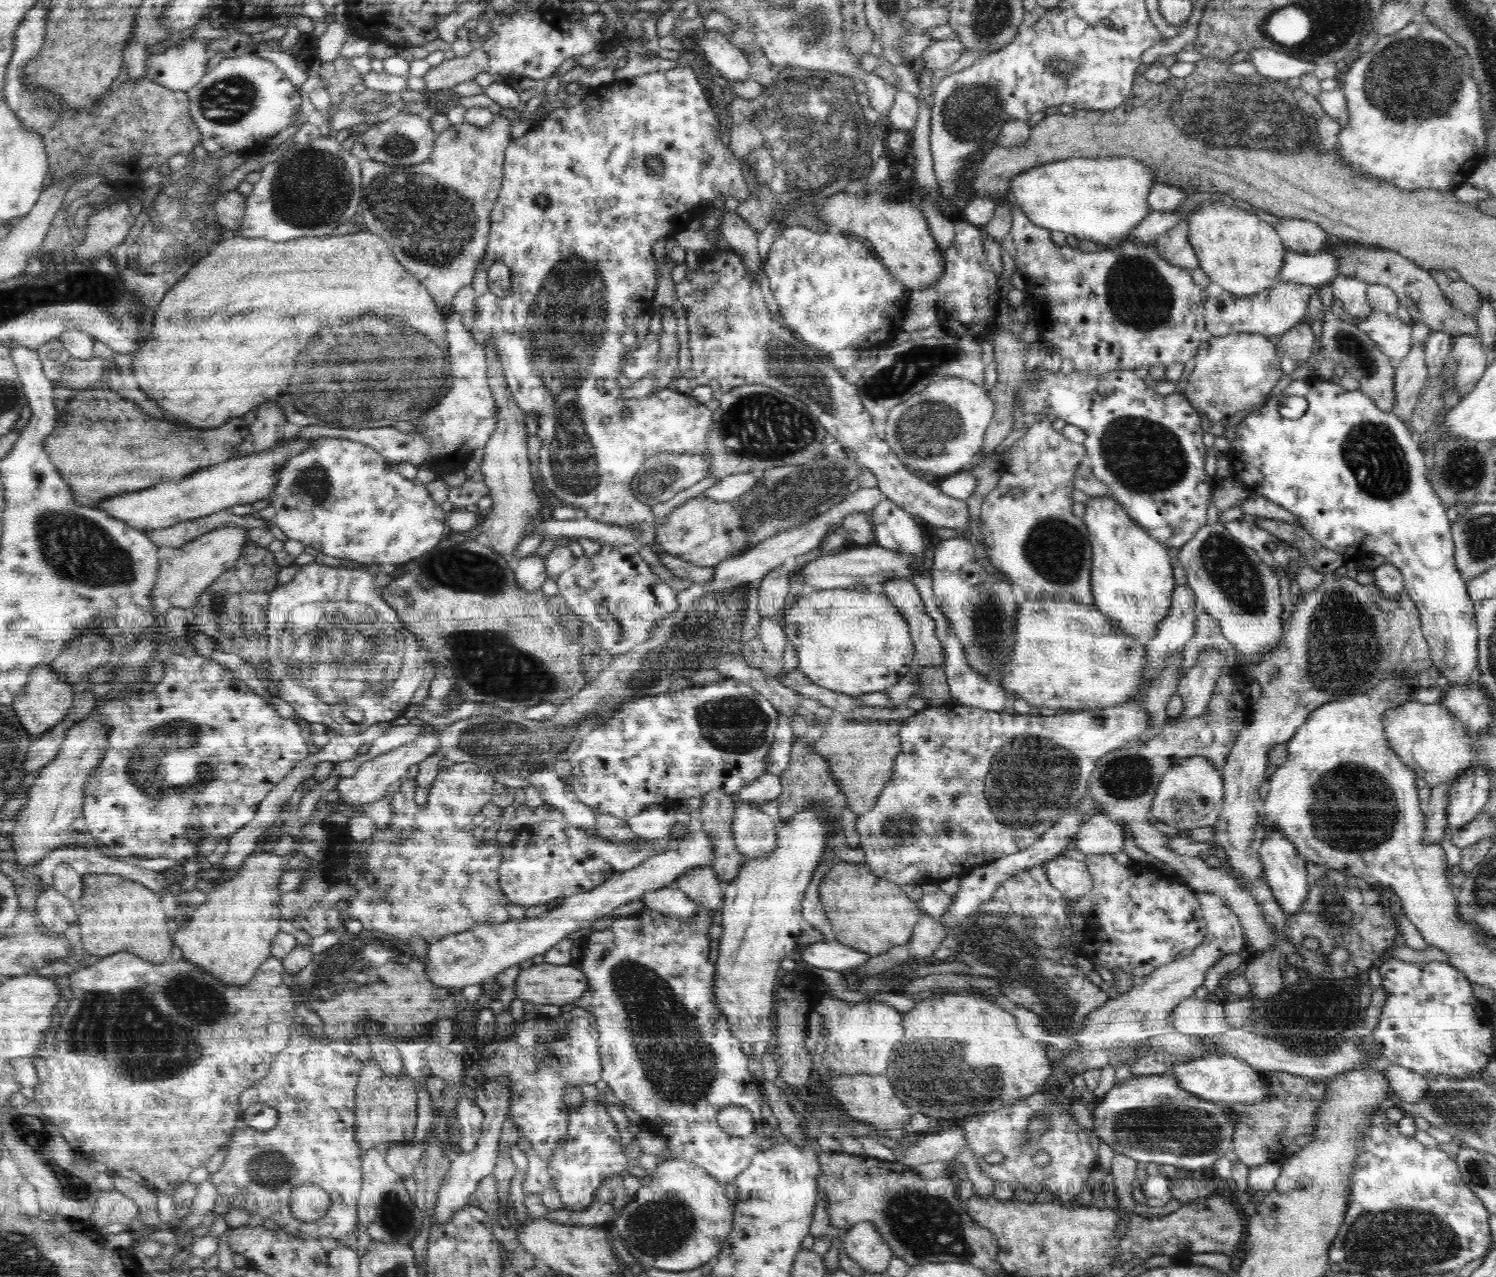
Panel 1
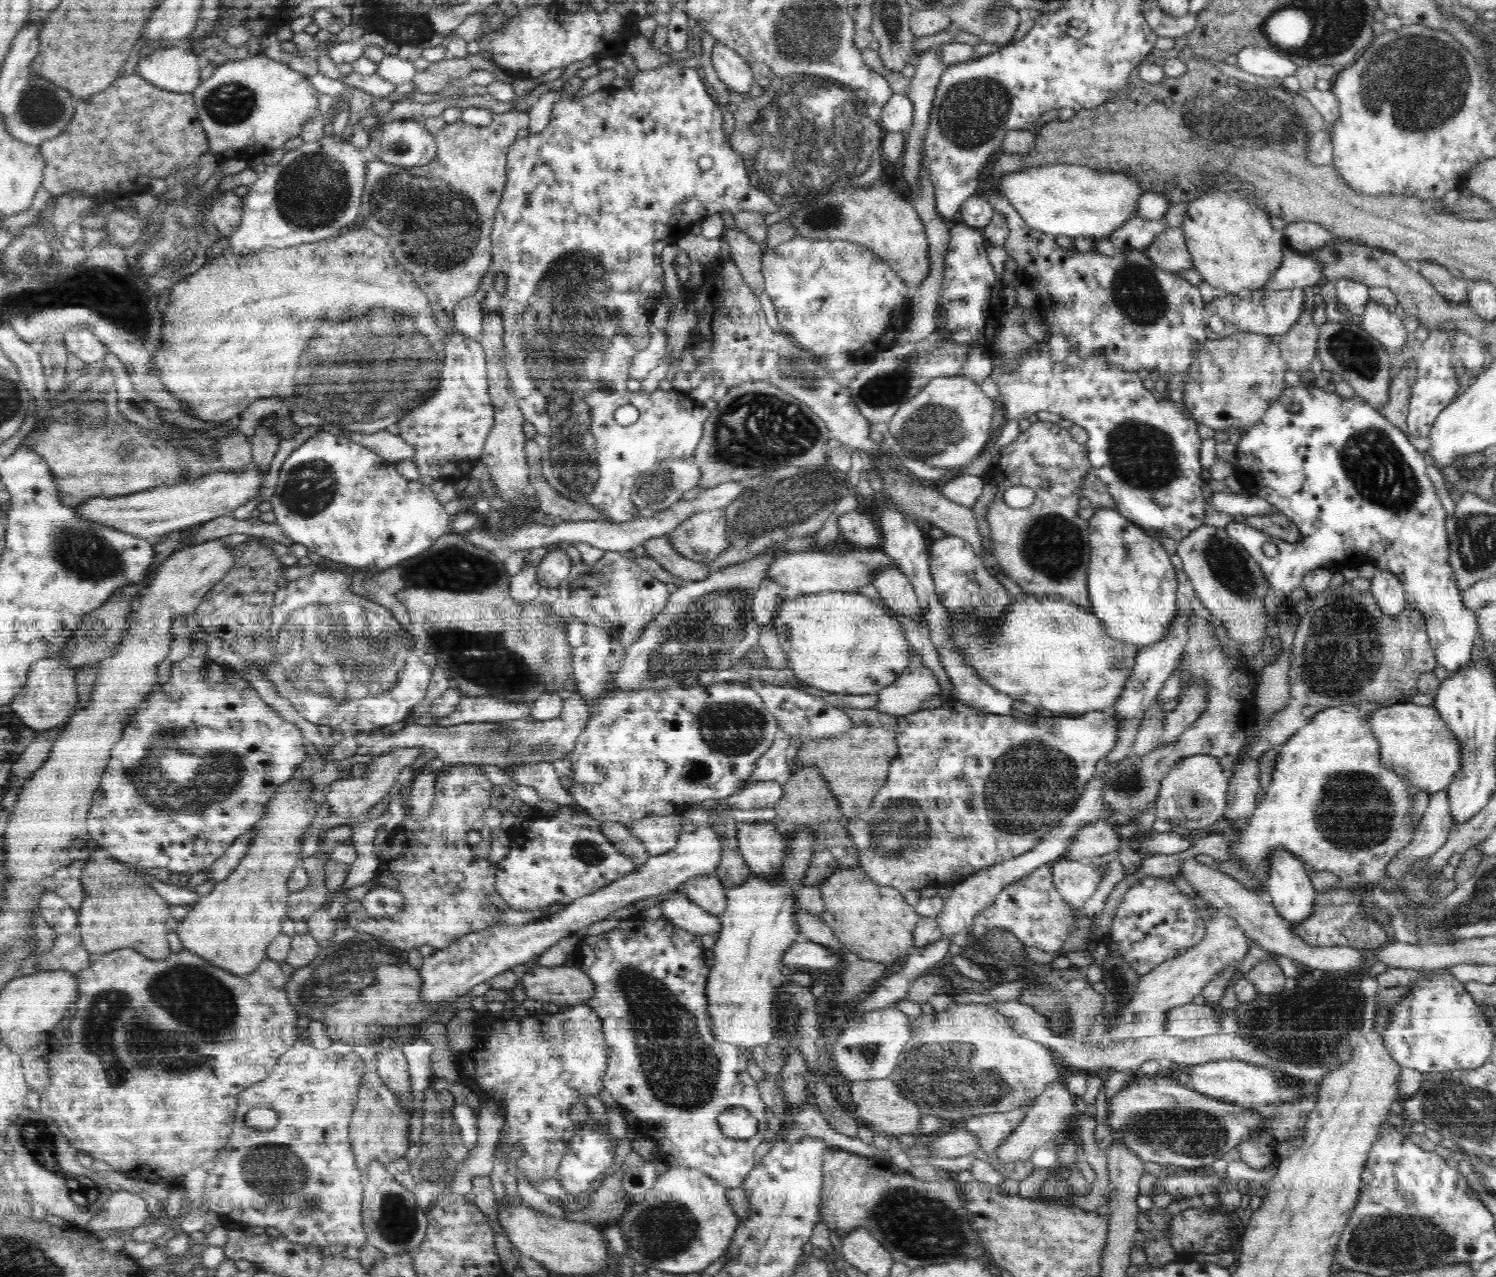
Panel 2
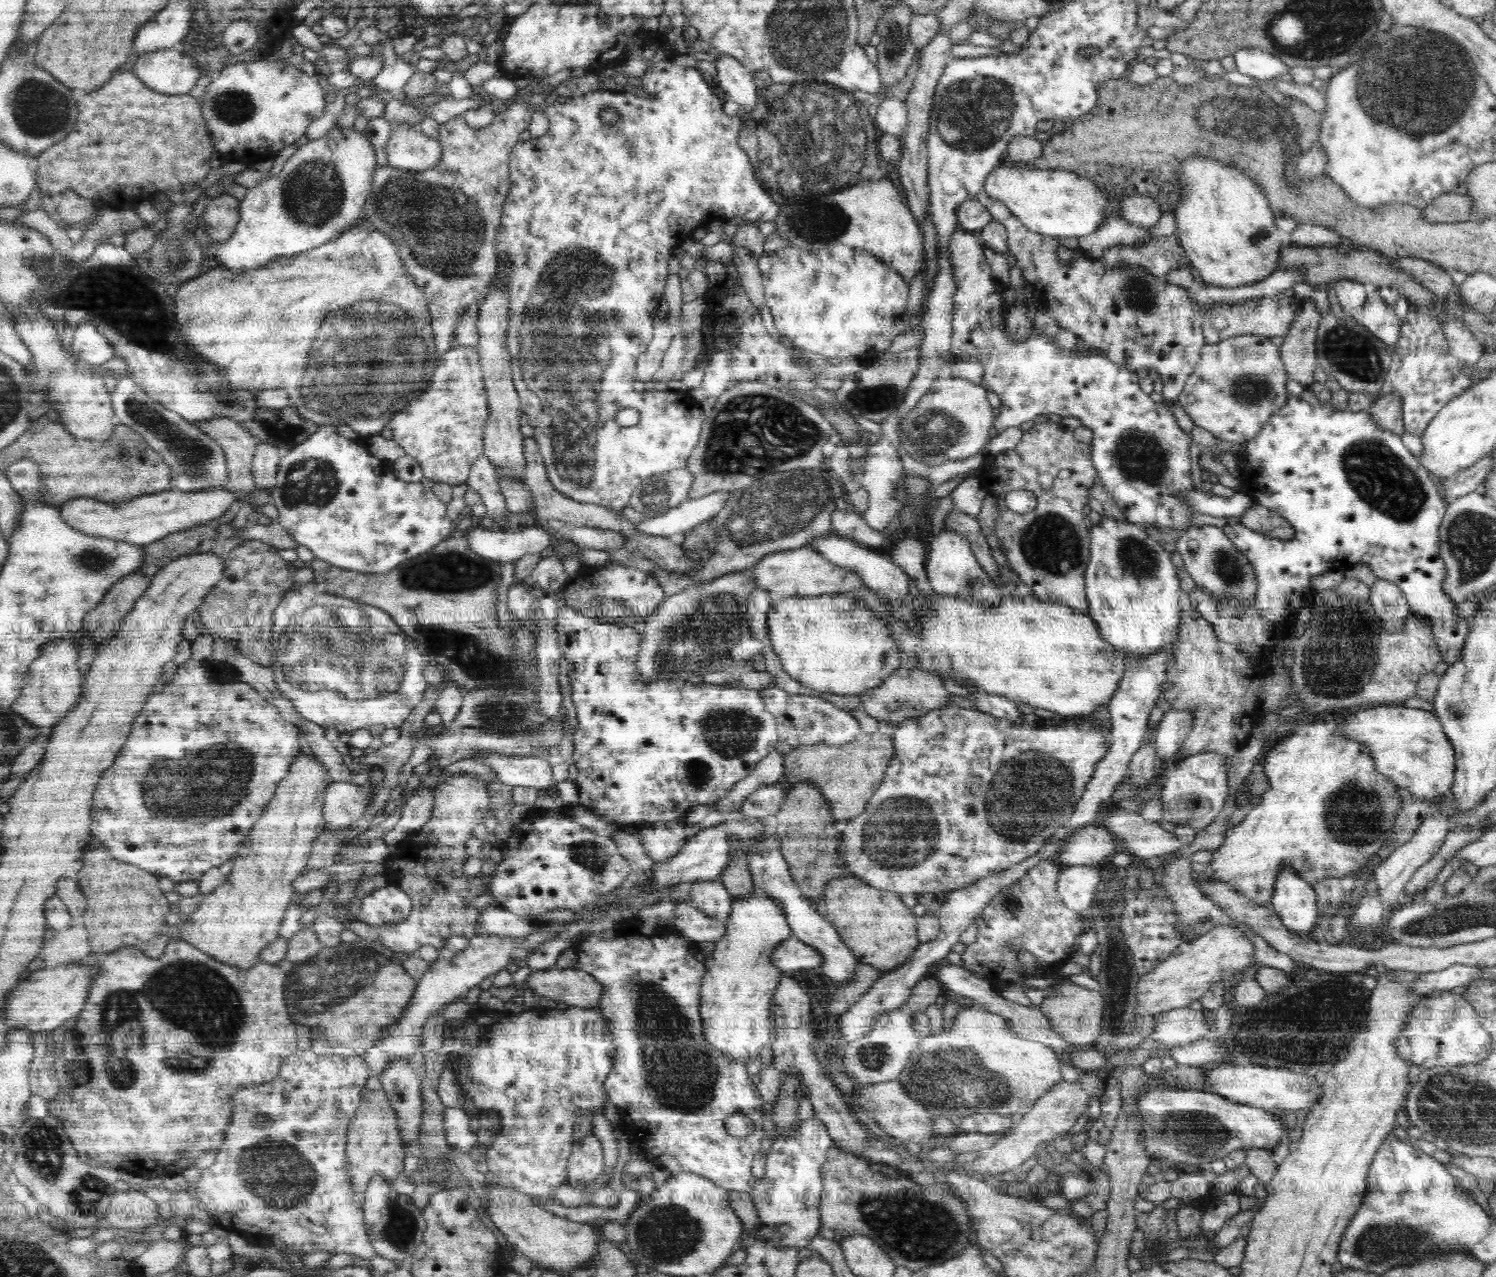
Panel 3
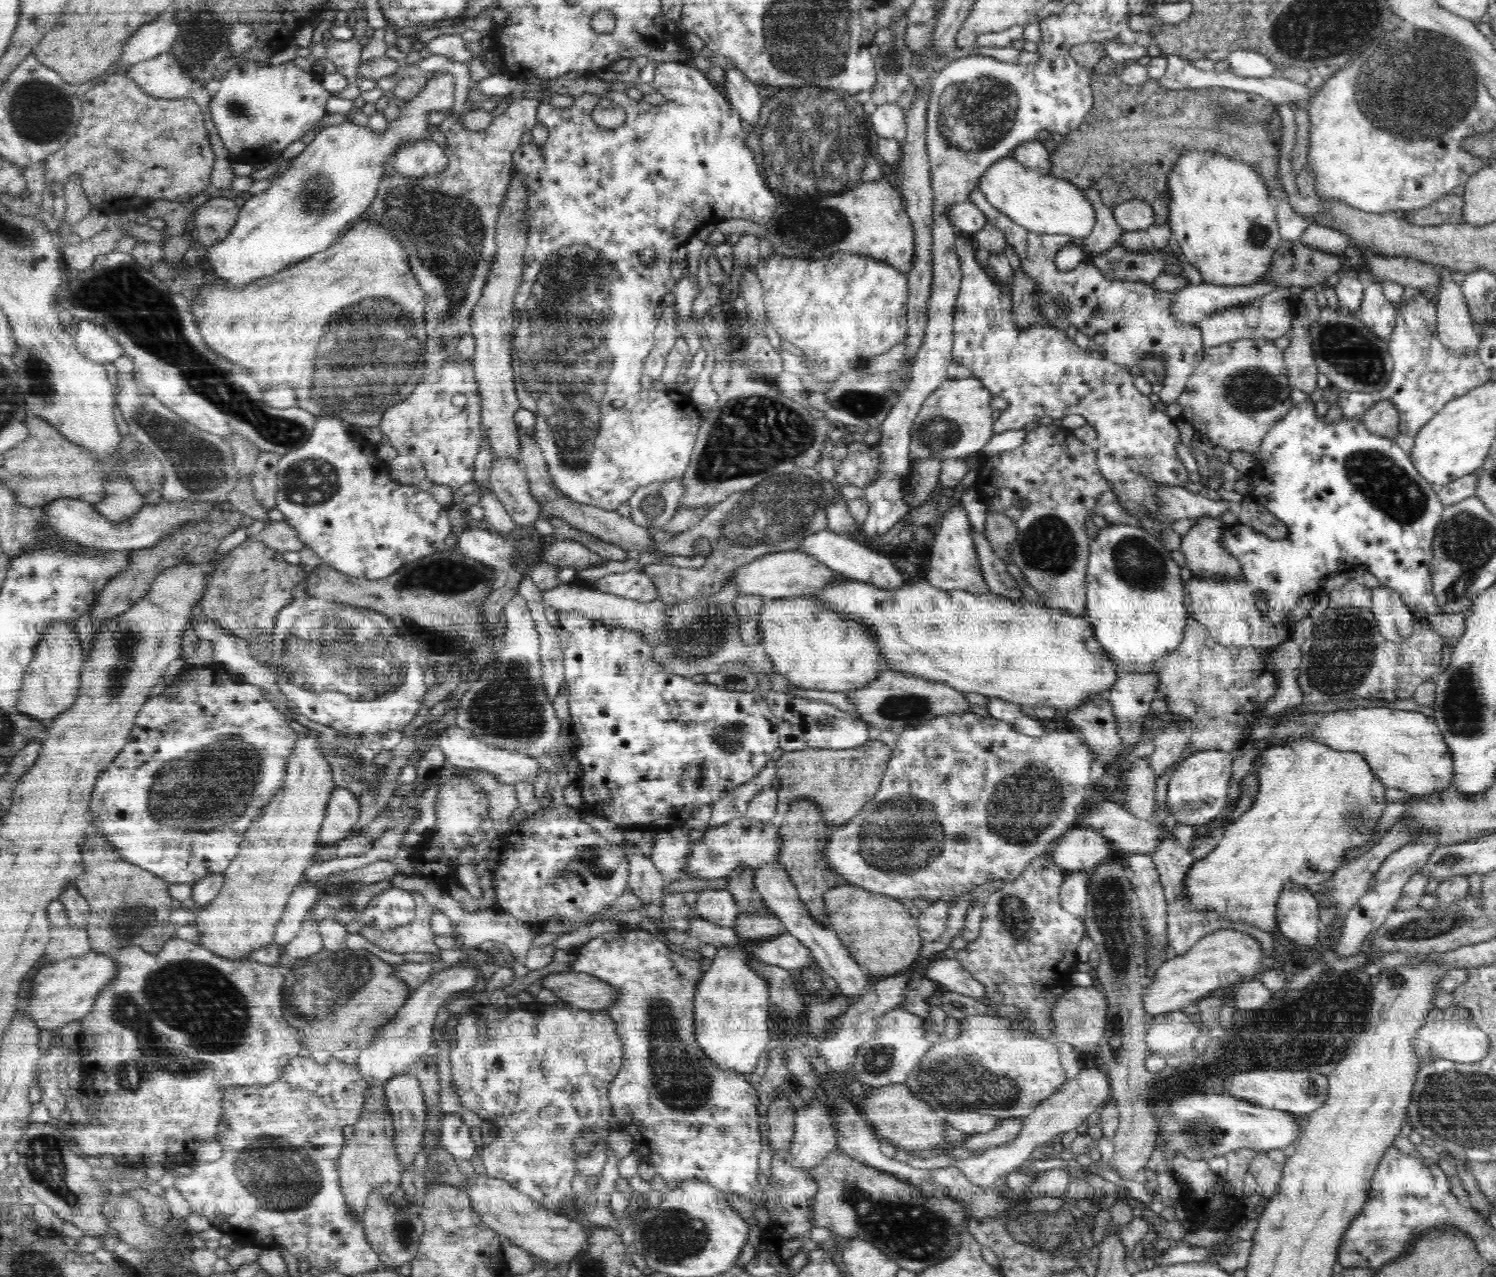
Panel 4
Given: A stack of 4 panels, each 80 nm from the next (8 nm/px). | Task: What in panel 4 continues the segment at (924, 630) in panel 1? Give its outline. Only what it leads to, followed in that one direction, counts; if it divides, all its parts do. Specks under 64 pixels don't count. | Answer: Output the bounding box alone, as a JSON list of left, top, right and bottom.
[795,528,908,590]

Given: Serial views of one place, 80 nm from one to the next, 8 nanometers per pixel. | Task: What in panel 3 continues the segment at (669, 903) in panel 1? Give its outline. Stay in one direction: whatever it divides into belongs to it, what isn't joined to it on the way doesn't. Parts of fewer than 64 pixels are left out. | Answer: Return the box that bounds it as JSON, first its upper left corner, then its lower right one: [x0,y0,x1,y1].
[675,902,725,944]

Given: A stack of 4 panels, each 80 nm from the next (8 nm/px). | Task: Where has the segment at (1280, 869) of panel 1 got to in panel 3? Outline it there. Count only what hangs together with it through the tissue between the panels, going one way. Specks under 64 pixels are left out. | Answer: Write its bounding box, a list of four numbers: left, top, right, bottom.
[1271,866,1319,936]

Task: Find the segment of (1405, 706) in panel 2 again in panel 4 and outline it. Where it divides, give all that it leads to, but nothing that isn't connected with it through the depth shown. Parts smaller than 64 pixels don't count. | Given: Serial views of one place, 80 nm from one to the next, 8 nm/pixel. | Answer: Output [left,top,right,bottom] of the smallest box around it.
[1273,707,1453,797]

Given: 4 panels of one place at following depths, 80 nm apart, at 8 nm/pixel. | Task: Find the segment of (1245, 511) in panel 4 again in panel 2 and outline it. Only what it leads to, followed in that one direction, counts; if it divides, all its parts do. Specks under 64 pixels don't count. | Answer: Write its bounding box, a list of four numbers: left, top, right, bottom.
[1245,513,1302,543]

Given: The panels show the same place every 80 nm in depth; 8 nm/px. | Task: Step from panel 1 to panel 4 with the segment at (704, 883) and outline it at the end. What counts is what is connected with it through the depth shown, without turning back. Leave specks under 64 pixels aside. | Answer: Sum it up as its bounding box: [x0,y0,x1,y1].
[696,889,740,928]

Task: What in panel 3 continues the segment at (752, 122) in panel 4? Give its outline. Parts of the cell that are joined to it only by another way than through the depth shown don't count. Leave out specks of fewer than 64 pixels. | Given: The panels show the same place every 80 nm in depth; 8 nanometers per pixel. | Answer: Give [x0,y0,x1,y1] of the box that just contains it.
[714,54,759,112]

